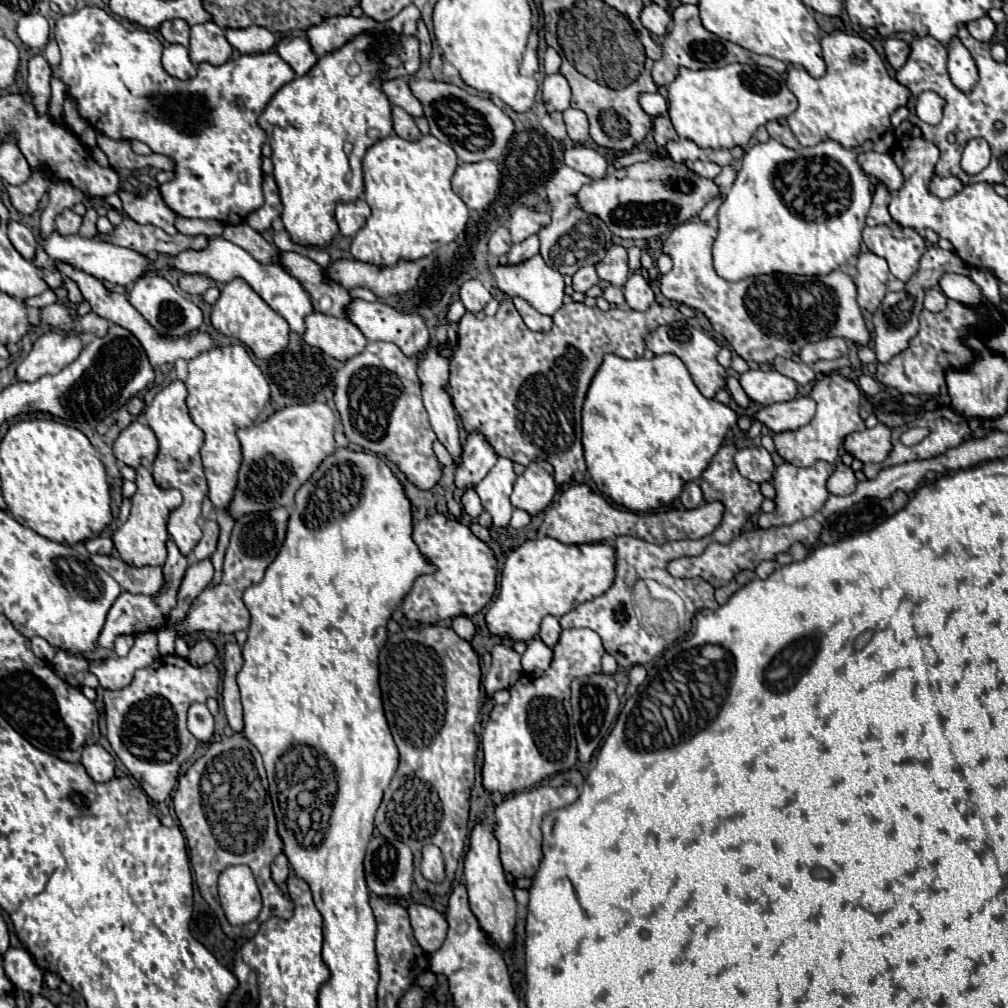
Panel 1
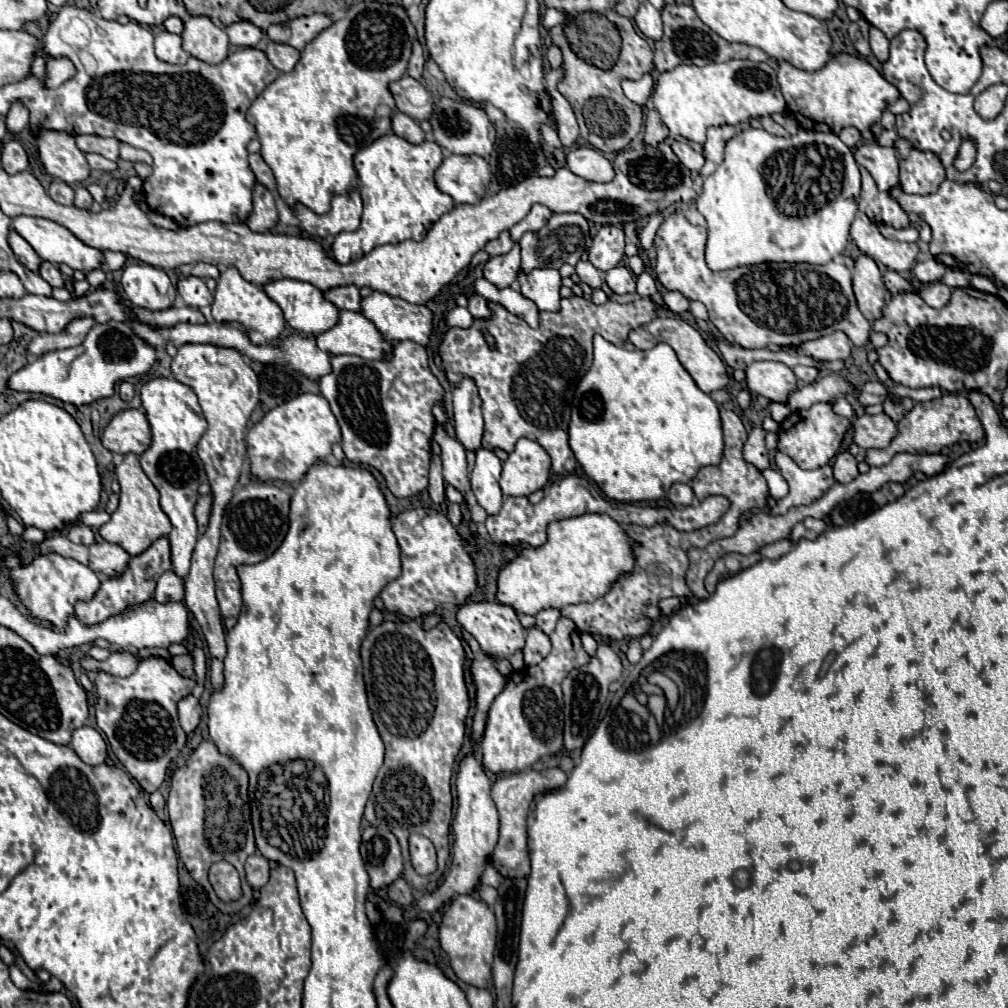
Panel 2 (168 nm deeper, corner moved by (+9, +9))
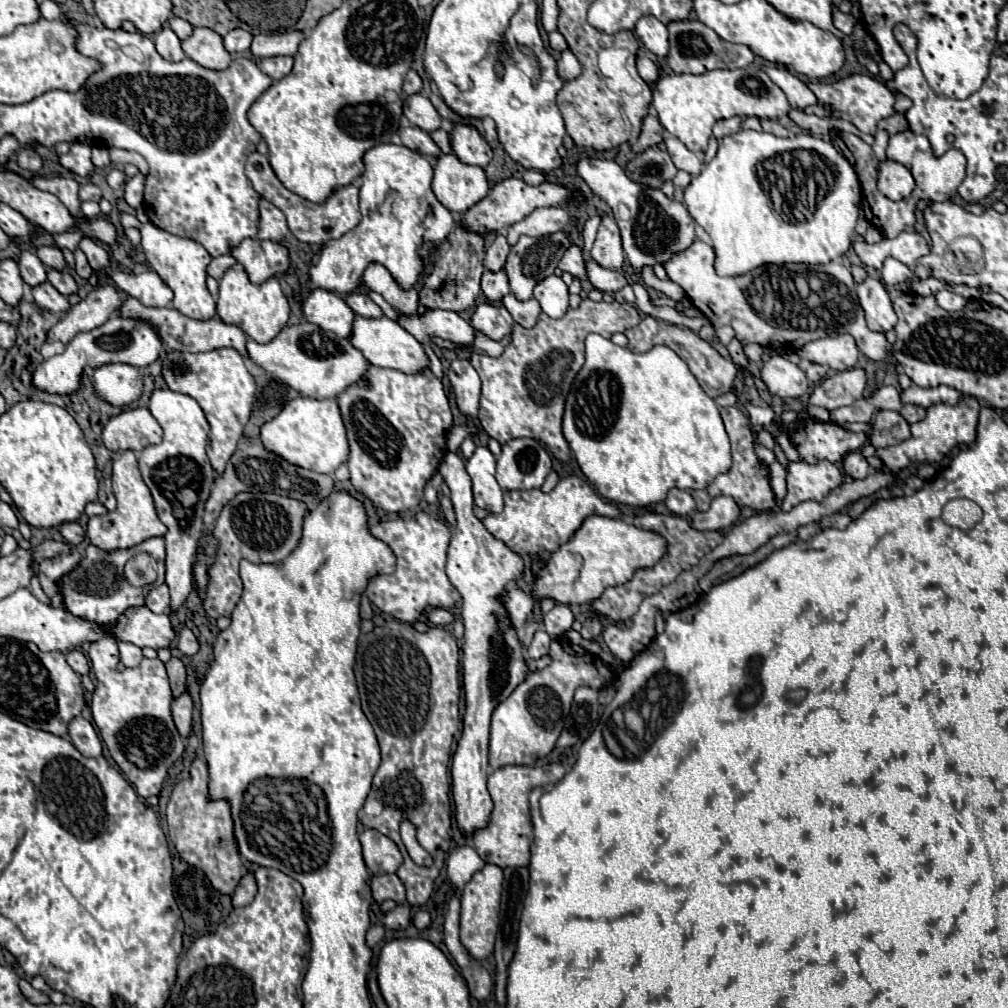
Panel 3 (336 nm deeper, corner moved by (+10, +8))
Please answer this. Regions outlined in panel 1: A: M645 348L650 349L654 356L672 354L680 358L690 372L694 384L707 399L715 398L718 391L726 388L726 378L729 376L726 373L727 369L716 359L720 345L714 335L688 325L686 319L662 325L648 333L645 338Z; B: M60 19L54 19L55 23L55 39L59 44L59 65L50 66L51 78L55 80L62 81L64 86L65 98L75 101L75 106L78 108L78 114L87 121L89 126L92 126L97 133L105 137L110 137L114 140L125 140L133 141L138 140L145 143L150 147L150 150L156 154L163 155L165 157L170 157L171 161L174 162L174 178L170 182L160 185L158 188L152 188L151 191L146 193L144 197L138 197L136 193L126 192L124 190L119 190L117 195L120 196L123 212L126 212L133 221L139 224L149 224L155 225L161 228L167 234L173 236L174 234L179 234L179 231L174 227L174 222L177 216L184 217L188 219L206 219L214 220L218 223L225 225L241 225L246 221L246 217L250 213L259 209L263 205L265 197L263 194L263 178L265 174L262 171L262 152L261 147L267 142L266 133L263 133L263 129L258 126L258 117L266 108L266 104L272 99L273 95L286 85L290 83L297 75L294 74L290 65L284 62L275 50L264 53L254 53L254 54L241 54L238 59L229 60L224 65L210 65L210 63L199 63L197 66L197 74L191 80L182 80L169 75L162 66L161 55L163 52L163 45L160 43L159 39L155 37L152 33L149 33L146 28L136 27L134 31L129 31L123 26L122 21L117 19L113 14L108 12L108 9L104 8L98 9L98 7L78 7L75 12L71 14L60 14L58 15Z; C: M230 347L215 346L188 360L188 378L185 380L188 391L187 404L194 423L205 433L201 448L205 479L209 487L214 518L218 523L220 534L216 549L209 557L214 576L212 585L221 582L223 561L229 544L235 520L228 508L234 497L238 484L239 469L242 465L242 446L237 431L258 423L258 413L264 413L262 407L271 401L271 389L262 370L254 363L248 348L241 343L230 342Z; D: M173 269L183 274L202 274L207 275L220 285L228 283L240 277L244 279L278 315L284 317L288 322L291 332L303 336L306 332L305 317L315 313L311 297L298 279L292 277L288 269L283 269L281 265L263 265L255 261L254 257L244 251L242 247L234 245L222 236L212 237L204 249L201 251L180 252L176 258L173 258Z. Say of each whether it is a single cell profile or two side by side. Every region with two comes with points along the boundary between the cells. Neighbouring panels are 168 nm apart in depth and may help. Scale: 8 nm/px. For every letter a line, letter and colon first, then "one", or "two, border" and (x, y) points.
A: one
B: two, border (158, 188), (157, 190), (162, 200), (177, 215)
C: one
D: one

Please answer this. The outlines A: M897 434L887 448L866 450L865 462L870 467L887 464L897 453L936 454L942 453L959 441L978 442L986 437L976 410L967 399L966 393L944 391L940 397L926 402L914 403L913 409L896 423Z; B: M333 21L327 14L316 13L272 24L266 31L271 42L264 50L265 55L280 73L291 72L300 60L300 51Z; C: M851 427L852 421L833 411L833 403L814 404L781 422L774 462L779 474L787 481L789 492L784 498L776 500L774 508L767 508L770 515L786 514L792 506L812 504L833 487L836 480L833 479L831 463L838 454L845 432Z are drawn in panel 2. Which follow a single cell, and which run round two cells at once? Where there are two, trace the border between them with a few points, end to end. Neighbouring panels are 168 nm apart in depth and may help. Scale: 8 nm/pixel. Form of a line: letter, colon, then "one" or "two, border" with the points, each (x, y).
A: one
B: two, border (271, 41), (287, 43), (299, 51)
C: two, border (777, 451), (782, 451), (803, 468), (813, 469), (821, 465), (830, 464)

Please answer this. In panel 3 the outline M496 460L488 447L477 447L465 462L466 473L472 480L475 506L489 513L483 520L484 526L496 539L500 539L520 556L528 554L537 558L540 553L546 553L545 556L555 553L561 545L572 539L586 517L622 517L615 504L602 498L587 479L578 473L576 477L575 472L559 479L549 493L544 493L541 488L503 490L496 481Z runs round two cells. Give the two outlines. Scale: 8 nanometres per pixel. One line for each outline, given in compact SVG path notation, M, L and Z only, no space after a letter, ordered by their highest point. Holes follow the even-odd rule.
M477 447L465 462L466 473L472 480L475 506L487 513L500 513L504 507L504 490L496 481L496 460L488 447Z
M575 472L558 480L552 491L544 493L539 489L504 490L504 507L500 513L489 513L483 520L486 529L496 539L508 545L520 556L528 554L534 558L540 553L548 556L568 543L580 528L586 517L601 515L603 517L621 518L621 511L615 504L602 498L587 479Z

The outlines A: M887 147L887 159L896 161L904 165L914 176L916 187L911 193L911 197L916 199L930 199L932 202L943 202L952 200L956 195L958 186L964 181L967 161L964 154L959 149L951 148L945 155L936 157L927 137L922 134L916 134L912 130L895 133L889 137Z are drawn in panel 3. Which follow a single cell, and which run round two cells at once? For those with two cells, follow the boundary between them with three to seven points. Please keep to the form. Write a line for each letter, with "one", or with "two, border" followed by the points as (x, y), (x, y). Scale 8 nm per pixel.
A: one

